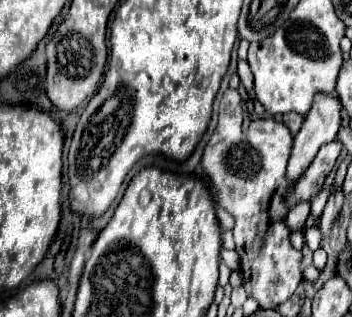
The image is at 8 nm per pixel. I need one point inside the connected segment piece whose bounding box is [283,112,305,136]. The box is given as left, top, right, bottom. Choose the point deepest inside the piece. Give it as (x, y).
(293, 121)

